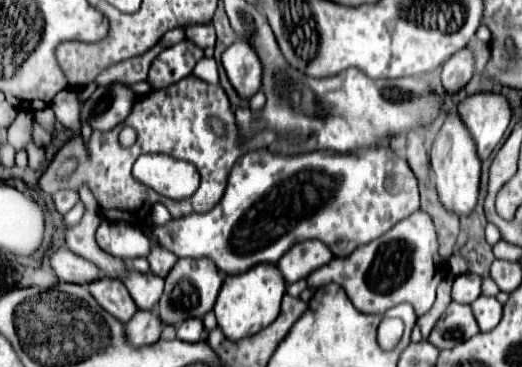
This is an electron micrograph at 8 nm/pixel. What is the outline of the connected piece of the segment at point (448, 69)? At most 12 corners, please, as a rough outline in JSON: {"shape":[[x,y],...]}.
{"shape":[[469,49],[457,51],[443,65],[447,93],[457,93],[473,77]]}

